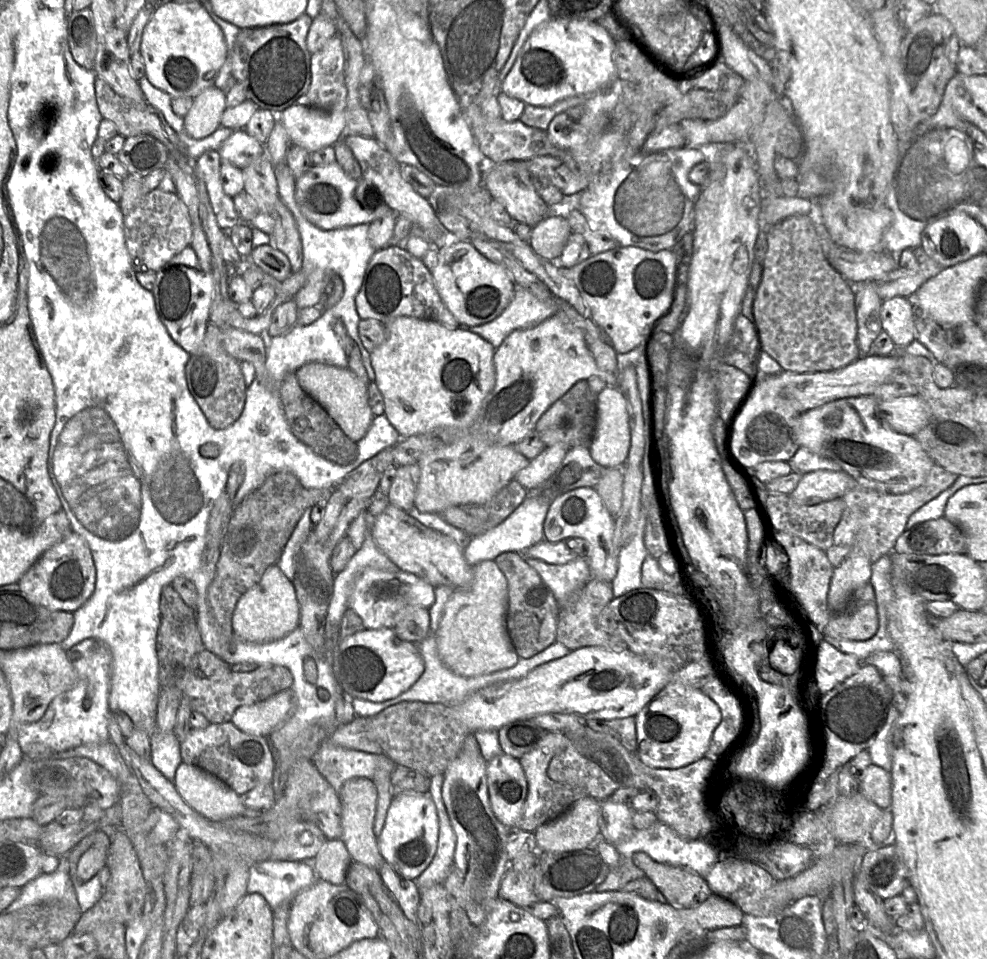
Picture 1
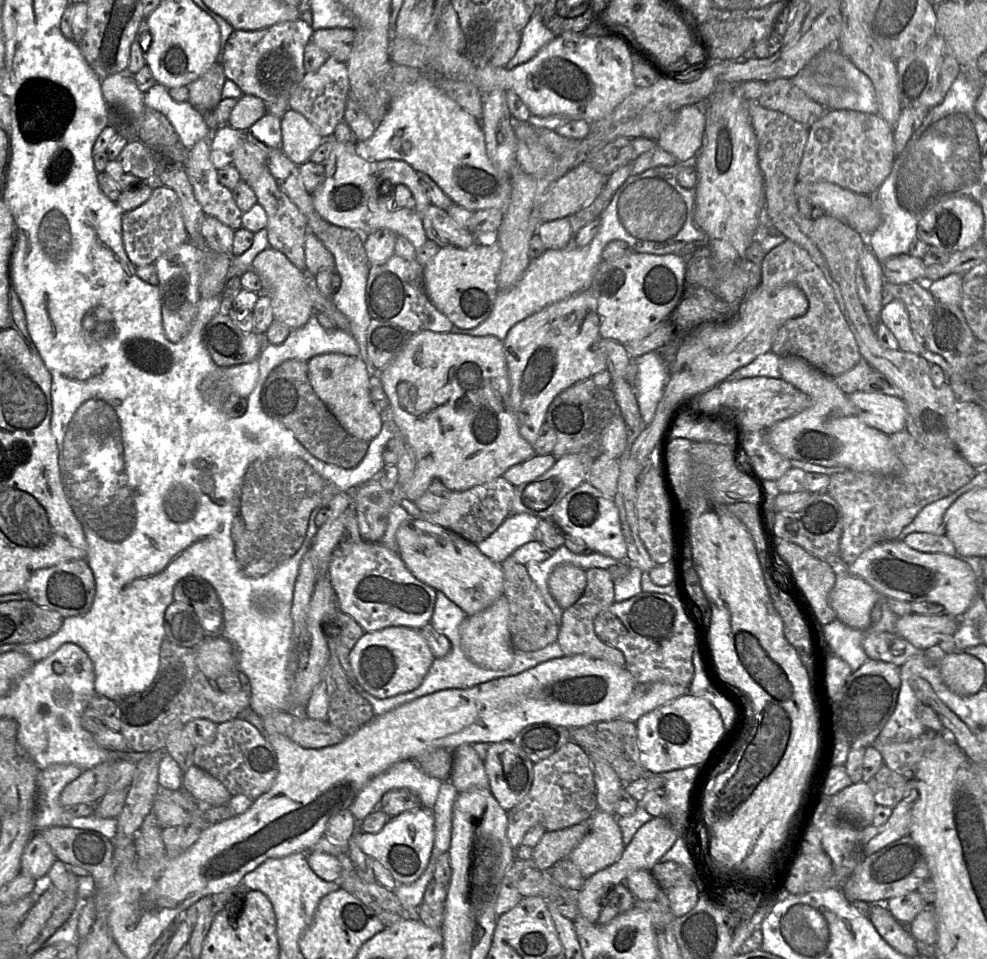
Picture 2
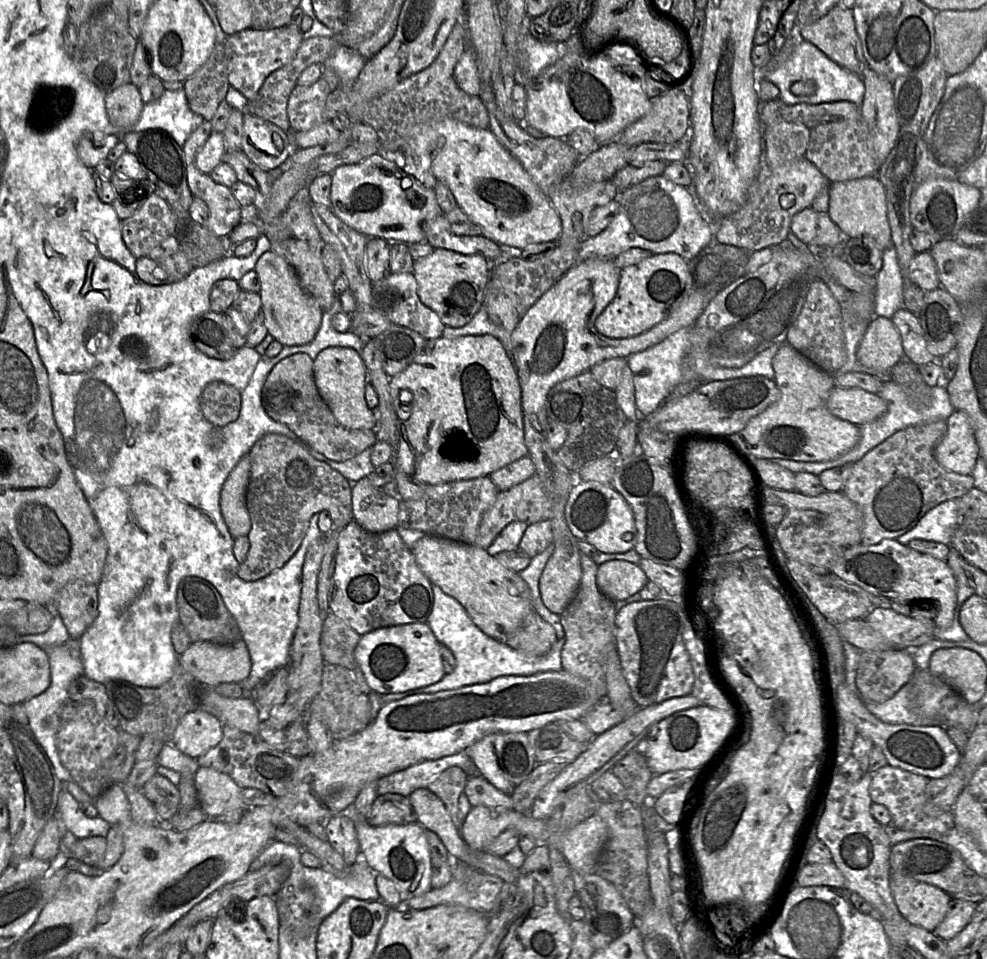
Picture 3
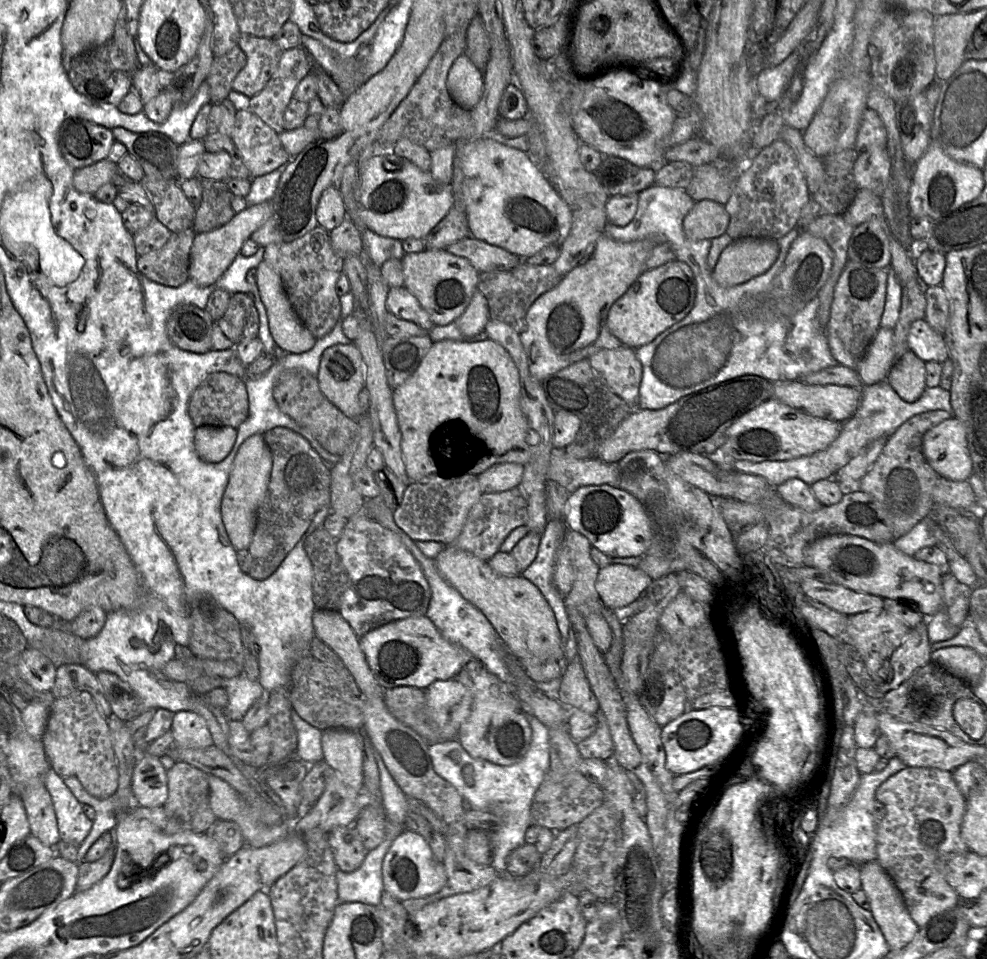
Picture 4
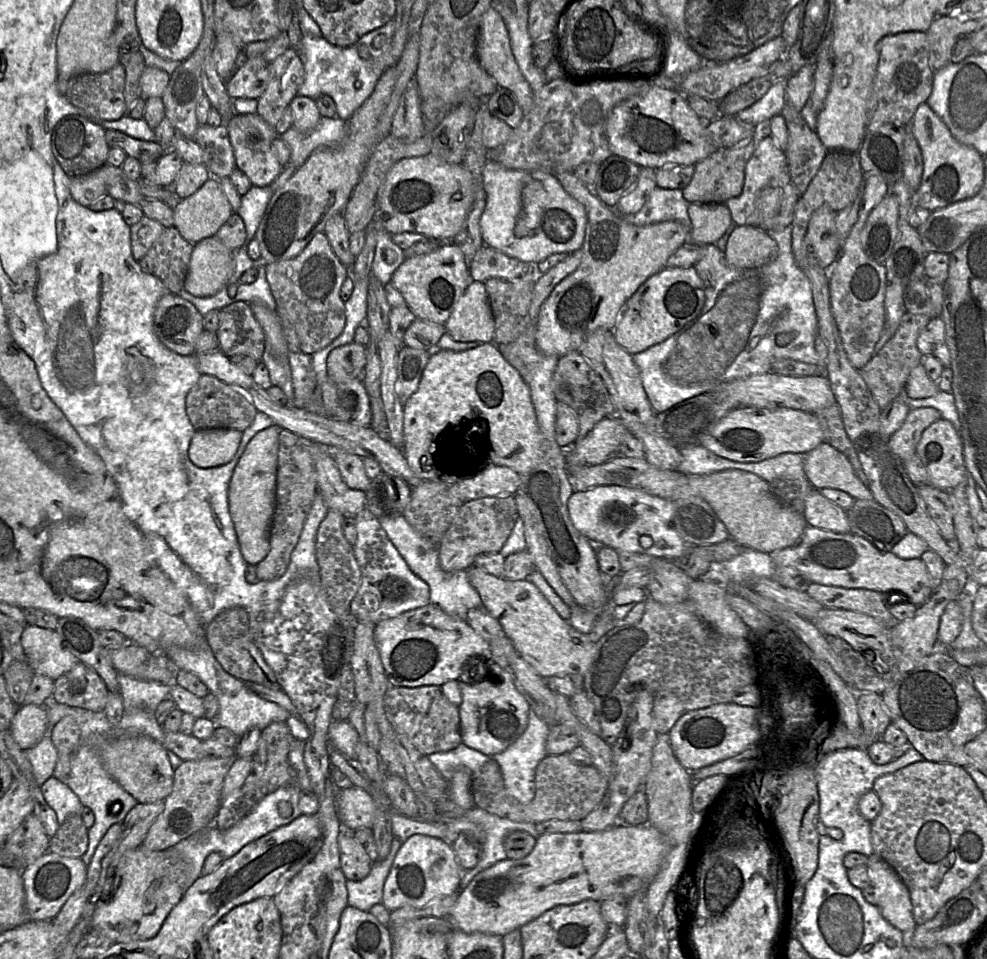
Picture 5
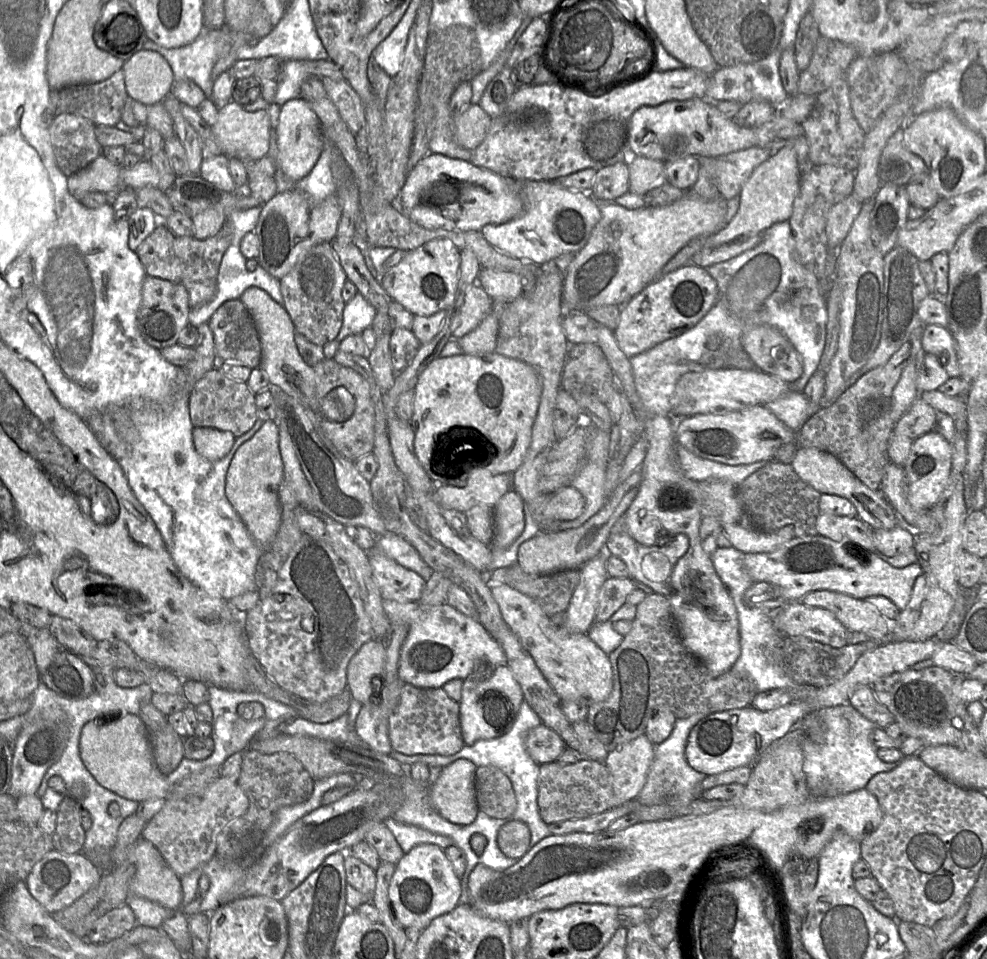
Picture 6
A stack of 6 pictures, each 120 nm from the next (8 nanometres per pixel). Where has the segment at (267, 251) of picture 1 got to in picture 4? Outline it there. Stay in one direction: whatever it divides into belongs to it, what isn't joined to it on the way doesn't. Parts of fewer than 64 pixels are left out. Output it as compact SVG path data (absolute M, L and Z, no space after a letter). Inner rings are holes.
M265 261L257 267L257 286L276 345L286 353L300 354L310 350L317 339L295 313L280 276Z

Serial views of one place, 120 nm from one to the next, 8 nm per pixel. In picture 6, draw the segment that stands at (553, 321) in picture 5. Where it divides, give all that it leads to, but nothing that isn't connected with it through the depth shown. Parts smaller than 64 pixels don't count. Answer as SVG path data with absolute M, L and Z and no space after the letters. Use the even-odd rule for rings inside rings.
M689 192L667 206L644 207L634 210L617 205L614 201L595 200L601 218L593 228L586 245L575 253L564 274L562 301L563 315L570 310L586 310L589 308L616 305L622 307L628 300L641 292L654 281L664 265L686 244L696 238L709 237L724 223L726 201L722 197L714 200L703 200Z

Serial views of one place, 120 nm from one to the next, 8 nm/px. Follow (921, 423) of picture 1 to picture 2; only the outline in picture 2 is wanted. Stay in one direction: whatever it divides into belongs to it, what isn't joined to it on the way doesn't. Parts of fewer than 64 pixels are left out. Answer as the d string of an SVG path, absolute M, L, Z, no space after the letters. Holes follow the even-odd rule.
M858 391L848 398L868 426L886 435L906 430L907 410L901 397Z

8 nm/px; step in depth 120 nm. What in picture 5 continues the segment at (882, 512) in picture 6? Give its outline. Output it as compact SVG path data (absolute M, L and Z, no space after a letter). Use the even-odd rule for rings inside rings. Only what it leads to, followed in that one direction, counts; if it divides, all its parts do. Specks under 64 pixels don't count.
M821 443L806 453L804 471L813 488L832 488L846 492L854 500L874 499L861 482L848 459L828 443Z

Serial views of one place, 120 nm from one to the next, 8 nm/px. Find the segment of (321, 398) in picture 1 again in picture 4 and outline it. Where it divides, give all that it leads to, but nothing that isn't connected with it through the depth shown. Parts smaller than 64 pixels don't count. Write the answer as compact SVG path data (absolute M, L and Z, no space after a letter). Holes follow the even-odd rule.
M354 343L332 345L322 353L317 381L321 393L344 415L351 419L363 415L358 394L364 388L364 362Z

